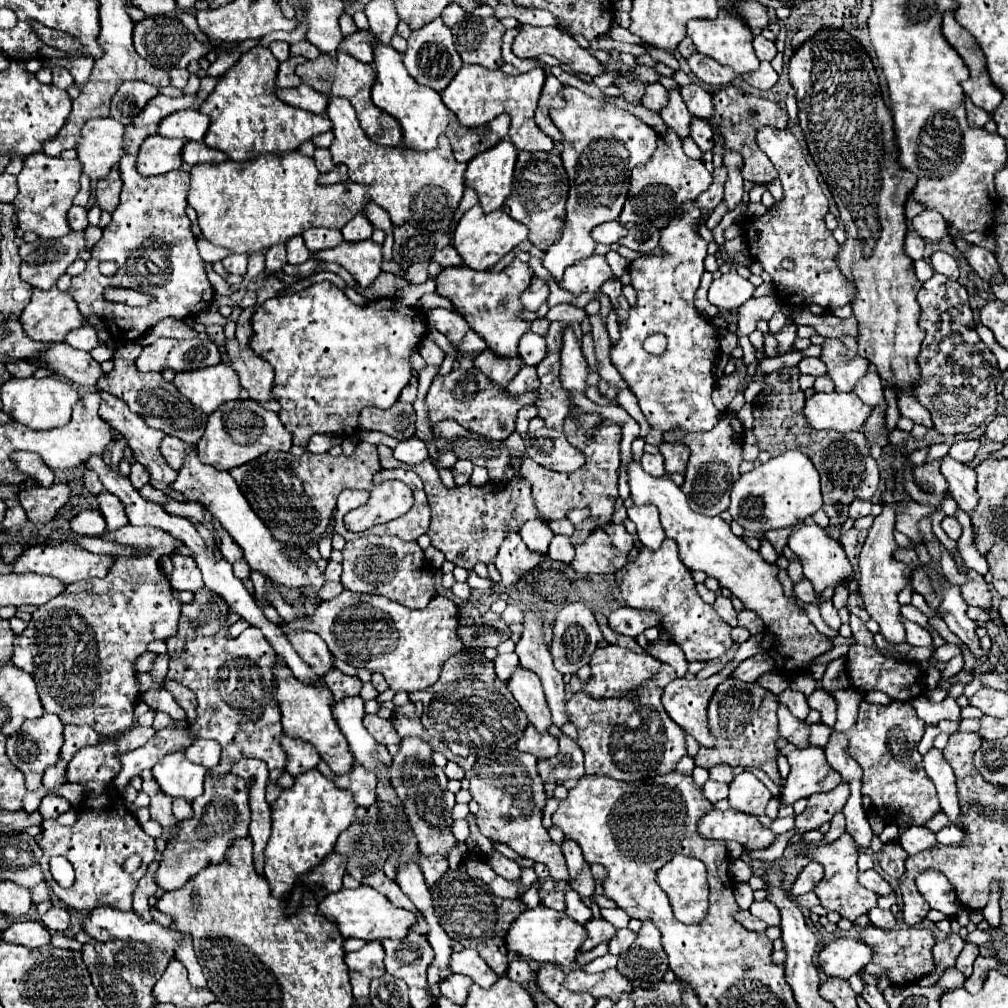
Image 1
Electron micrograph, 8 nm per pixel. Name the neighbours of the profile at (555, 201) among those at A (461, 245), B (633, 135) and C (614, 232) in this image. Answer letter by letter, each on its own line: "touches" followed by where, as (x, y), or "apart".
A: touches (517, 221)
B: touches (565, 200)
C: apart

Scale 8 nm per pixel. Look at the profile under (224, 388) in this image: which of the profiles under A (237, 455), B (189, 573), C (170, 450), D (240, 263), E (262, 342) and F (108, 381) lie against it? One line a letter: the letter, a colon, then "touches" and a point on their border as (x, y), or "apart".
A: touches (218, 407)
B: apart
C: apart
D: apart
E: apart
F: touches (189, 399)

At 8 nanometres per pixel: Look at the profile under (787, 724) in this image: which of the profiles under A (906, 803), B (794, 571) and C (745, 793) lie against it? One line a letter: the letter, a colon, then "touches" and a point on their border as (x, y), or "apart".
A: apart
B: apart
C: apart

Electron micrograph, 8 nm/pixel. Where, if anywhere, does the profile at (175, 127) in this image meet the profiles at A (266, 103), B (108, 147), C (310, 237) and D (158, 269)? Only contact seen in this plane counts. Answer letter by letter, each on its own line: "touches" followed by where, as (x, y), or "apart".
A: touches (209, 122)
B: apart
C: apart
D: touches (169, 114)

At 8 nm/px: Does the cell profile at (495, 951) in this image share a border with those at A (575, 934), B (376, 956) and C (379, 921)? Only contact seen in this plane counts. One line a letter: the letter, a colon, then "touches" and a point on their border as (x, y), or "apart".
A: touches (505, 936)
B: apart
C: apart

